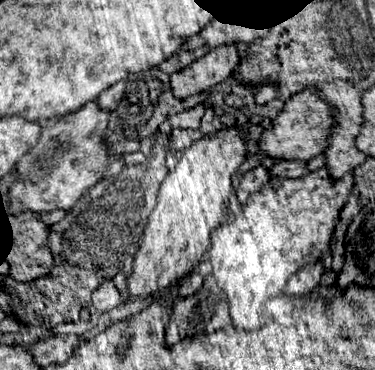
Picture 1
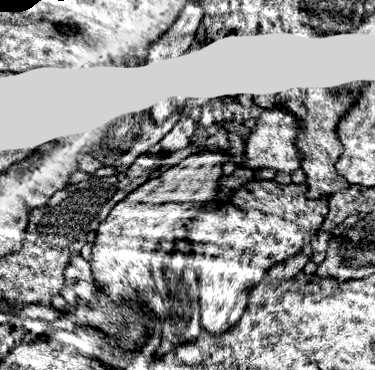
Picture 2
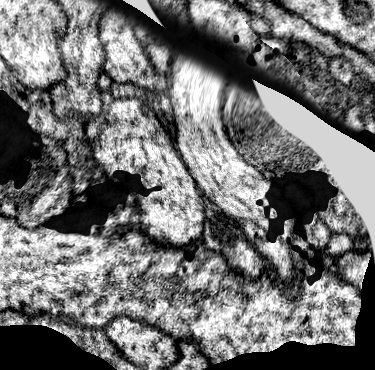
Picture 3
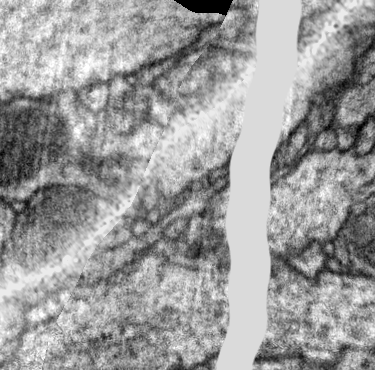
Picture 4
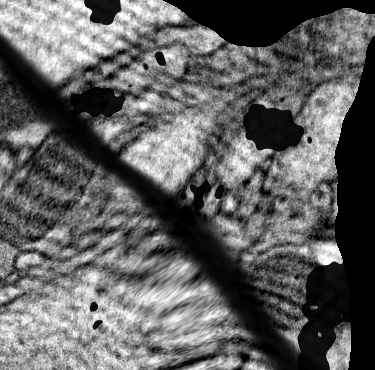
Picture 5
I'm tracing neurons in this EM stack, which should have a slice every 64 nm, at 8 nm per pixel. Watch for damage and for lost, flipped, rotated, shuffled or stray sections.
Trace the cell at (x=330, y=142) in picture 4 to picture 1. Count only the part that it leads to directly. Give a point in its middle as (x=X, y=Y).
(x=285, y=169)

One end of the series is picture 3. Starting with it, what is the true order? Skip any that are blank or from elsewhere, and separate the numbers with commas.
3, 2, 1, 5, 4

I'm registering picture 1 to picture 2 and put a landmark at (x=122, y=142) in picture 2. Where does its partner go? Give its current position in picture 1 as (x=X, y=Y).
(x=136, y=114)

